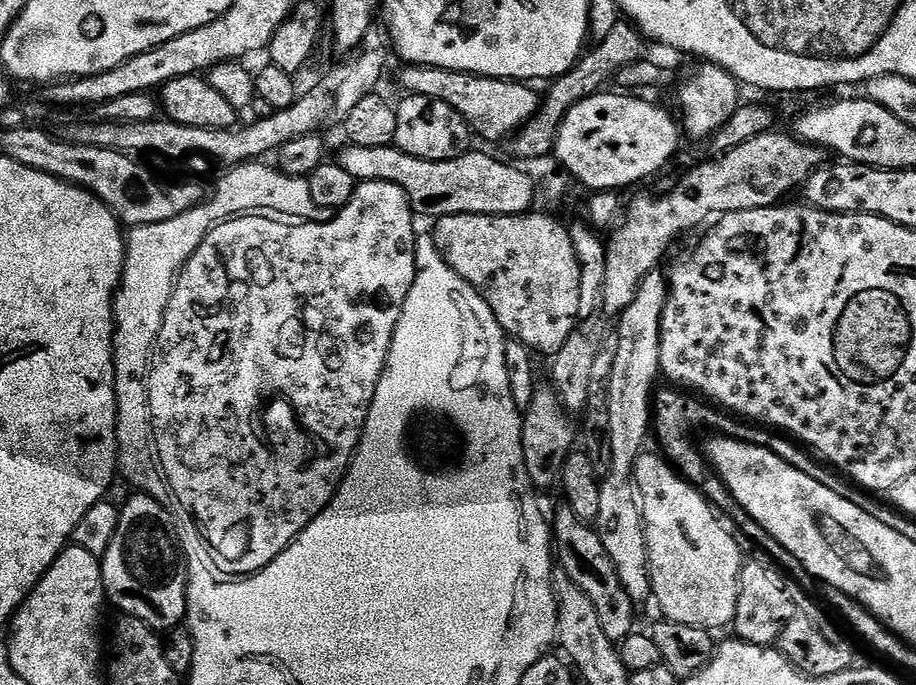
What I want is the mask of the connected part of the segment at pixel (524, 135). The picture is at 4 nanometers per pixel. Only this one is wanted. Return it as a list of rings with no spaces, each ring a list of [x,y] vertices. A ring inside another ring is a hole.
[[[622,22],[614,26],[609,37],[595,45],[596,49],[592,53],[589,51],[581,55],[579,64],[549,87],[553,88],[549,90],[548,97],[546,95],[543,97],[540,109],[524,123],[519,132],[511,137],[510,145],[512,144],[512,152],[517,156],[517,161],[552,156],[556,151],[556,135],[560,133],[560,127],[569,110],[578,102],[597,95],[607,85],[604,83],[607,80],[615,81],[626,66],[645,59],[644,44],[646,45],[646,37],[638,31],[635,24]]]

